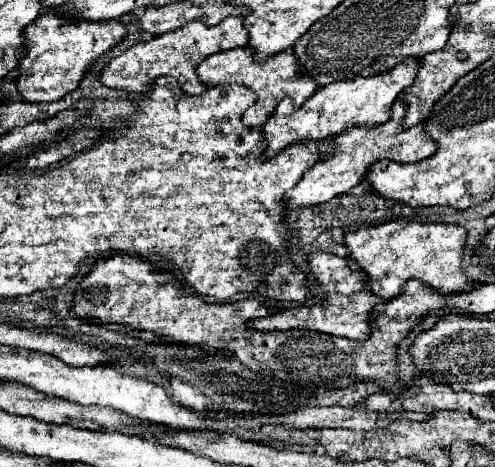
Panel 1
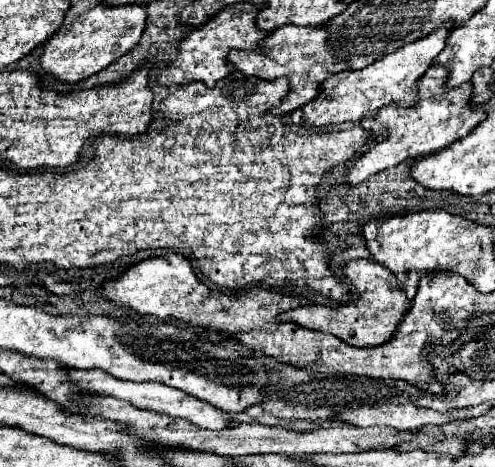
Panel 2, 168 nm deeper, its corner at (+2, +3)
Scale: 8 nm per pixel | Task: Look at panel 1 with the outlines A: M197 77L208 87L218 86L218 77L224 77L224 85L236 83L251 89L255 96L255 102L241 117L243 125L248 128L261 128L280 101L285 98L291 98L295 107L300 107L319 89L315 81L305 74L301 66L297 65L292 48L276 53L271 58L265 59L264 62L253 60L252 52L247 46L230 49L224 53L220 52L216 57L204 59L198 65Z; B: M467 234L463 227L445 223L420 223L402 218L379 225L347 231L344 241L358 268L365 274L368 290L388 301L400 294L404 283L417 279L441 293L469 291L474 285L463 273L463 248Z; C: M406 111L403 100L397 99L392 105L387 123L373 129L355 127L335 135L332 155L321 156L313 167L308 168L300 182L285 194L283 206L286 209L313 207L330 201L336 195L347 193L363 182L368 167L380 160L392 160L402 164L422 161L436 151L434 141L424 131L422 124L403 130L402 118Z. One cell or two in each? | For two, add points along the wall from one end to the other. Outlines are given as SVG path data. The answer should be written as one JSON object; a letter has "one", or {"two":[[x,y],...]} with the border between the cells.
{"A":"one","B":"one","C":"one"}

